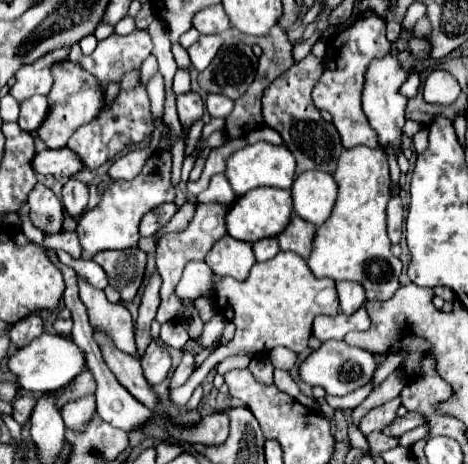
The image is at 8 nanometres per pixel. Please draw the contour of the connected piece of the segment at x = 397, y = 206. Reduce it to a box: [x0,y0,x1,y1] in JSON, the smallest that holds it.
[386,196,404,244]

